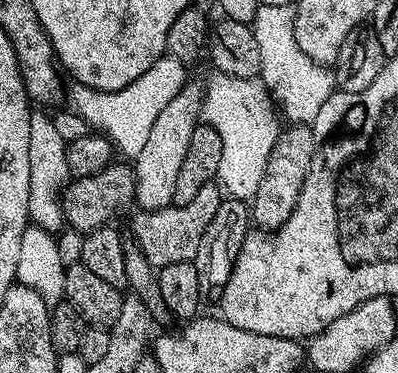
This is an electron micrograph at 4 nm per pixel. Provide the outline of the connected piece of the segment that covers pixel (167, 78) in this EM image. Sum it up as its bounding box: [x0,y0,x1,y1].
[68,55,187,159]

